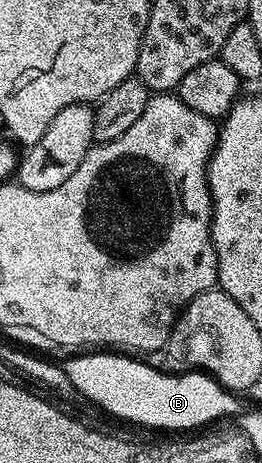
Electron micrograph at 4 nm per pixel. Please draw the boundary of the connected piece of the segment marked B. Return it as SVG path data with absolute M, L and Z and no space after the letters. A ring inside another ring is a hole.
M84 354L87 355L83 358L83 378L74 379L76 391L80 395L83 393L88 403L97 404L123 420L153 428L183 430L207 424L221 416L234 417L242 411L243 407L232 391L224 389L214 378L202 372L165 374L127 354Z

